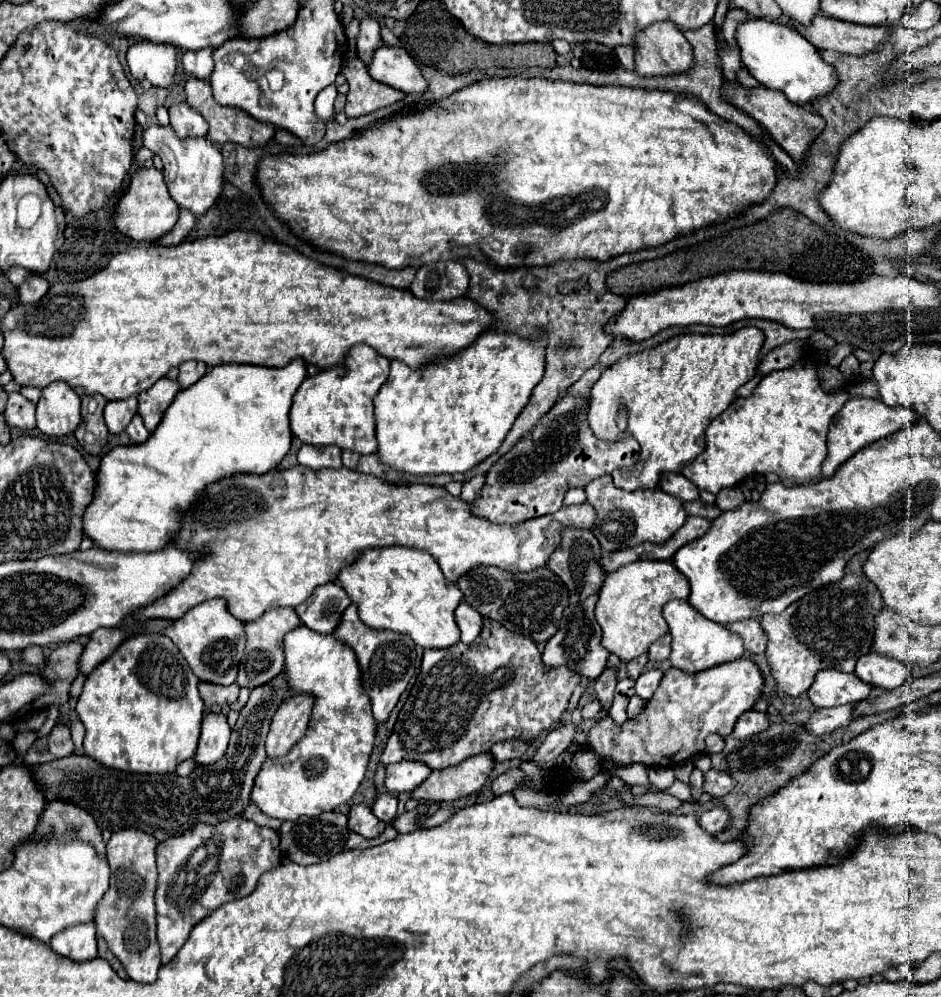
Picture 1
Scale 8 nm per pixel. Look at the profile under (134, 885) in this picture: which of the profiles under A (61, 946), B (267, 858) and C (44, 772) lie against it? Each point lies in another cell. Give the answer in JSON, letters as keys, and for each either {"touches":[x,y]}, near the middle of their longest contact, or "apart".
{"A":{"touches":[95,929]},"B":{"touches":[154,905]},"C":{"touches":[140,831]}}

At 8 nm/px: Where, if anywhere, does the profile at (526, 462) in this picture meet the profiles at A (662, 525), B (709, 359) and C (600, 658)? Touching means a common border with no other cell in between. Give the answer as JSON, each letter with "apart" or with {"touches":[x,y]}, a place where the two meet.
{"A":{"touches":[597,477]},"B":{"touches":[613,440]},"C":"apart"}

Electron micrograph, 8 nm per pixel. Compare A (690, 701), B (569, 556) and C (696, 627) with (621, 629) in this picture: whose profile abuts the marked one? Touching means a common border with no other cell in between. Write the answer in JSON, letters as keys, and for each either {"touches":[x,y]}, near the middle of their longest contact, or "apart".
{"A":"apart","B":{"touches":[602,582]},"C":{"touches":[662,610]}}

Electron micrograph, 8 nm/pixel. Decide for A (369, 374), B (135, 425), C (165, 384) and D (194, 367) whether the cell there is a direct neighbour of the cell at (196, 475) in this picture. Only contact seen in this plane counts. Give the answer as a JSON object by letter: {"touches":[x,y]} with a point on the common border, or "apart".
{"A":{"touches":[291,405]},"B":{"touches":[142,442]},"C":{"touches":[165,411]},"D":{"touches":[196,380]}}

